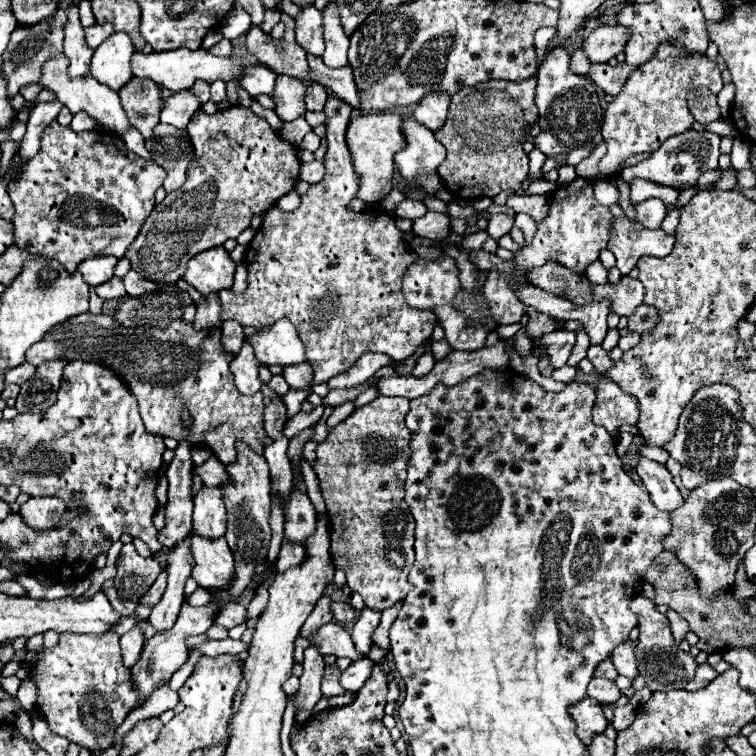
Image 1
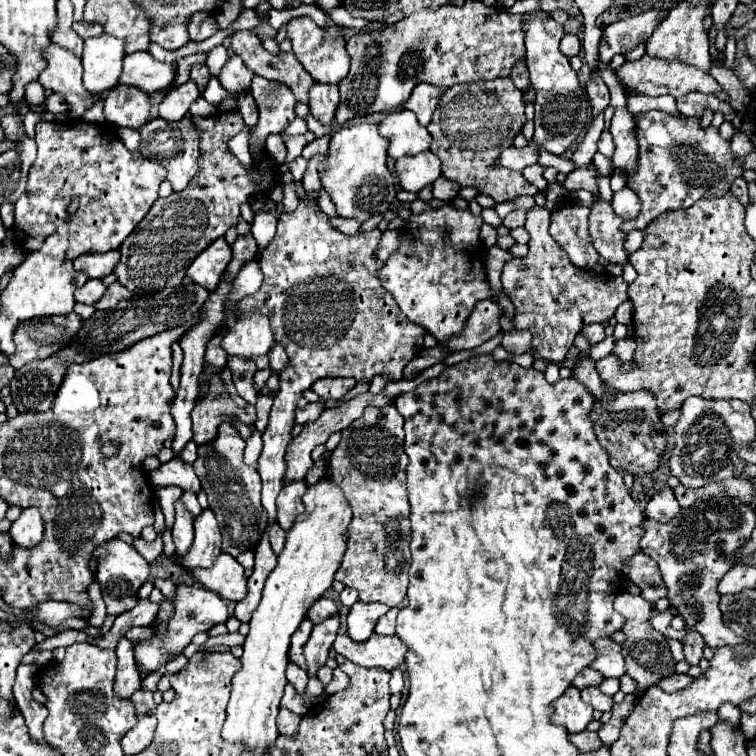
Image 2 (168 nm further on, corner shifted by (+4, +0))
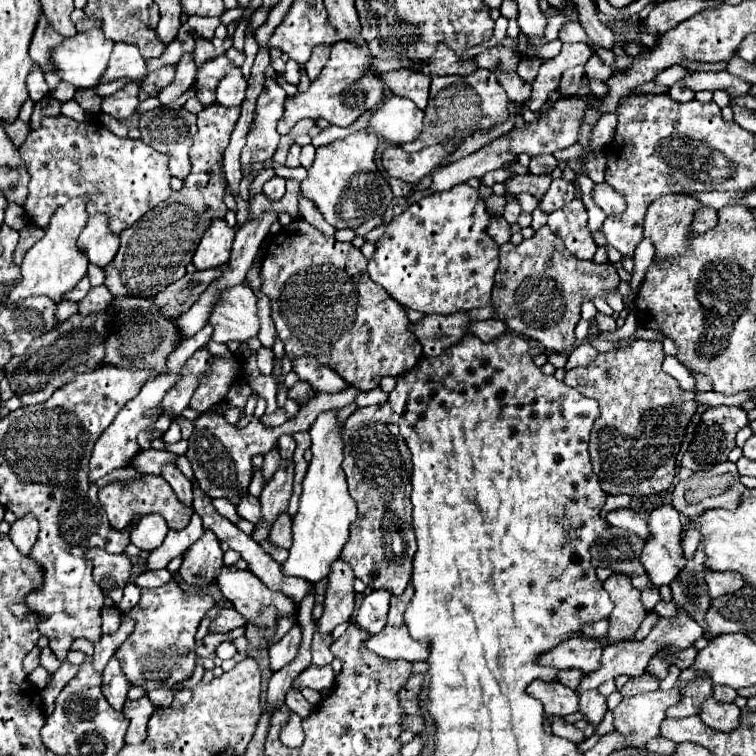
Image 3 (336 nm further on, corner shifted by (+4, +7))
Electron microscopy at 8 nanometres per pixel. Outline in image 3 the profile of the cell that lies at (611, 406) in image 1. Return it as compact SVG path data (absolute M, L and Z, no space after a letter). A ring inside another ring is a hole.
M584 342L576 350L572 350L572 354L568 358L568 364L566 364L566 370L578 368L578 366L588 366L596 356L598 356L598 352L592 348L592 344Z

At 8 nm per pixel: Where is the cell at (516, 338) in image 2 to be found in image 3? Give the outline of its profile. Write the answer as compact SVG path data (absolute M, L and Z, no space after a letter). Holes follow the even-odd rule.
M482 320L482 322L470 322L468 332L478 336L482 342L492 342L492 338L506 332L506 324L500 320Z

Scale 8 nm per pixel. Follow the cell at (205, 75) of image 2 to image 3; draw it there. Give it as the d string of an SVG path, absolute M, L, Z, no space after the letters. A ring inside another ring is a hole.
M200 38L200 40L196 42L194 60L196 60L198 66L202 66L202 64L208 62L208 60L212 60L212 56L220 56L220 54L224 54L224 48L216 48L216 46L212 46L212 42L208 42L208 40L204 40L204 38Z

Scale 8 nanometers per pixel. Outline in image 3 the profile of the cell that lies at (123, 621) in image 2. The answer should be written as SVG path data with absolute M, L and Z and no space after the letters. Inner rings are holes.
M122 616L122 624L120 628L110 634L110 636L102 636L100 642L94 646L94 656L92 656L92 666L96 672L102 672L104 666L108 664L108 660L114 656L116 648L128 638L128 634L134 630L134 620L128 616Z

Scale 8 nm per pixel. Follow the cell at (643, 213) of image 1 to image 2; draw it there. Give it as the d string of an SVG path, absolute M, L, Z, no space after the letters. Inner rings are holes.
M624 187L618 193L614 193L612 207L622 219L632 219L636 217L636 213L640 213L640 197L636 197L636 193L632 193L630 187Z

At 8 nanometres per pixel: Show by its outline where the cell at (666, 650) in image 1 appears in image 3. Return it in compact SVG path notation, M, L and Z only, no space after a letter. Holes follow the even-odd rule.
M610 574L602 586L614 602L614 610L608 616L608 640L632 640L640 622L646 618L646 608L640 602L640 590L636 590L624 574Z

